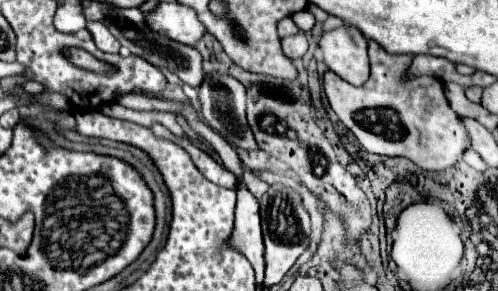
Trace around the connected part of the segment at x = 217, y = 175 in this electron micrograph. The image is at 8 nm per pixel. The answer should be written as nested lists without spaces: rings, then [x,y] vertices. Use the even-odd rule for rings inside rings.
[[[160,125],[154,127],[154,133],[156,133],[156,137],[170,139],[172,143],[180,145],[180,147],[192,157],[192,163],[198,167],[198,171],[200,171],[208,181],[212,181],[212,183],[216,183],[216,185],[220,185],[220,187],[226,187],[226,189],[236,191],[238,179],[236,179],[228,169],[220,167],[208,153],[204,153],[204,151],[200,151],[196,145],[192,145],[192,141],[190,141],[188,137],[176,137],[176,135],[172,135],[170,131],[166,131],[166,129],[160,127]]]

